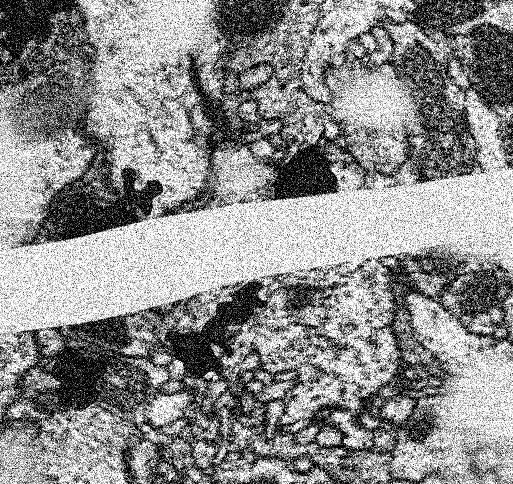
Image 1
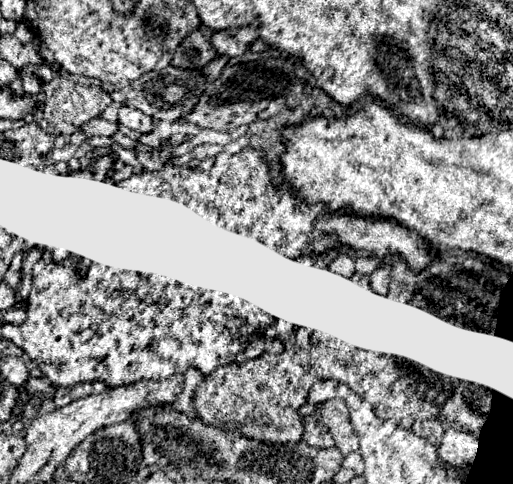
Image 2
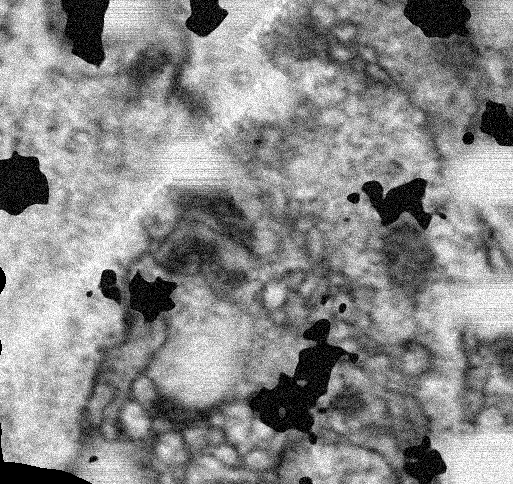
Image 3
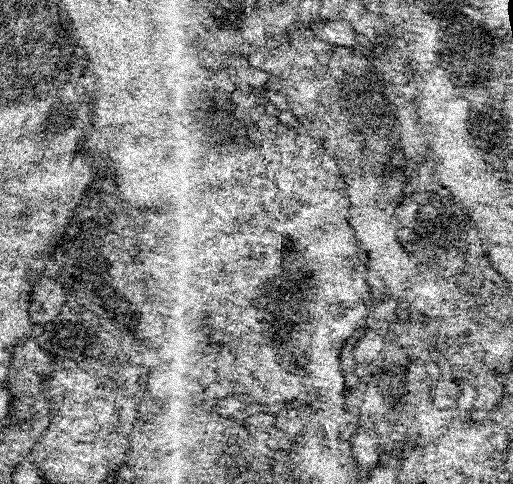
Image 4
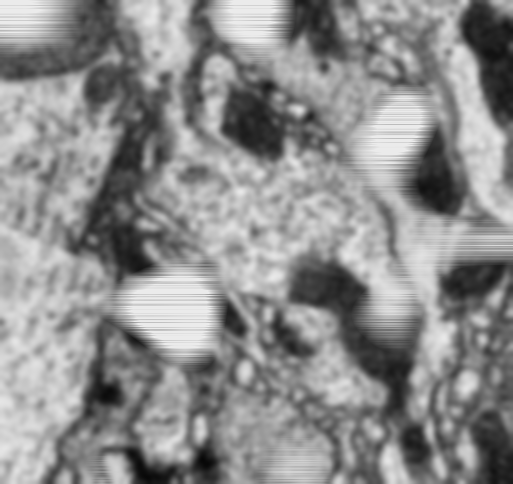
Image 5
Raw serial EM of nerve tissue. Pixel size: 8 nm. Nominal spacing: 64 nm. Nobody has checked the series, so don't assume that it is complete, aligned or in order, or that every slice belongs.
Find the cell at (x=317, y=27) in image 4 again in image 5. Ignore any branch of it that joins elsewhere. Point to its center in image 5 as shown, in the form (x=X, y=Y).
(x=379, y=64)

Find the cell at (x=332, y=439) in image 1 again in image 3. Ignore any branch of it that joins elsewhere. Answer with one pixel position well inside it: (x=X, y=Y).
(x=409, y=364)

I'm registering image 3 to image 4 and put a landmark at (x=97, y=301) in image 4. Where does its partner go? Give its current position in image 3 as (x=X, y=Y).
(x=214, y=216)

